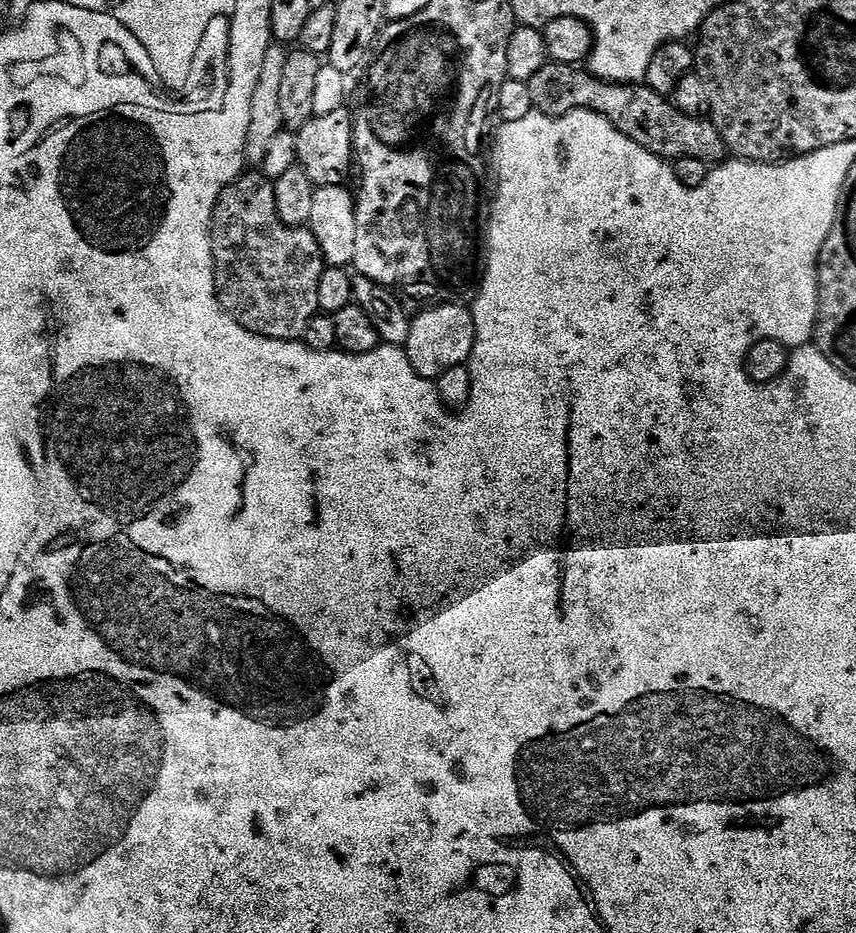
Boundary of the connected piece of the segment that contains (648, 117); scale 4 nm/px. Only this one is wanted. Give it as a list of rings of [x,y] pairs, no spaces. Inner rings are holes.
[[[549,62],[527,80],[533,109],[543,116],[565,116],[585,108],[604,116],[626,138],[638,142],[650,154],[662,160],[675,162],[682,158],[698,158],[698,162],[715,166],[725,163],[729,155],[722,134],[712,125],[711,119],[690,118],[682,114],[665,97],[640,82],[609,82],[599,80],[591,71],[574,64]]]

